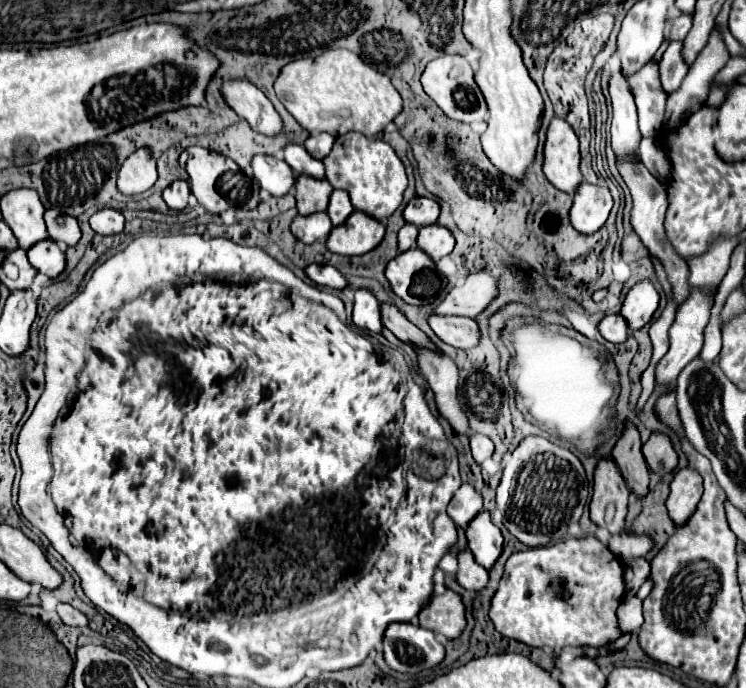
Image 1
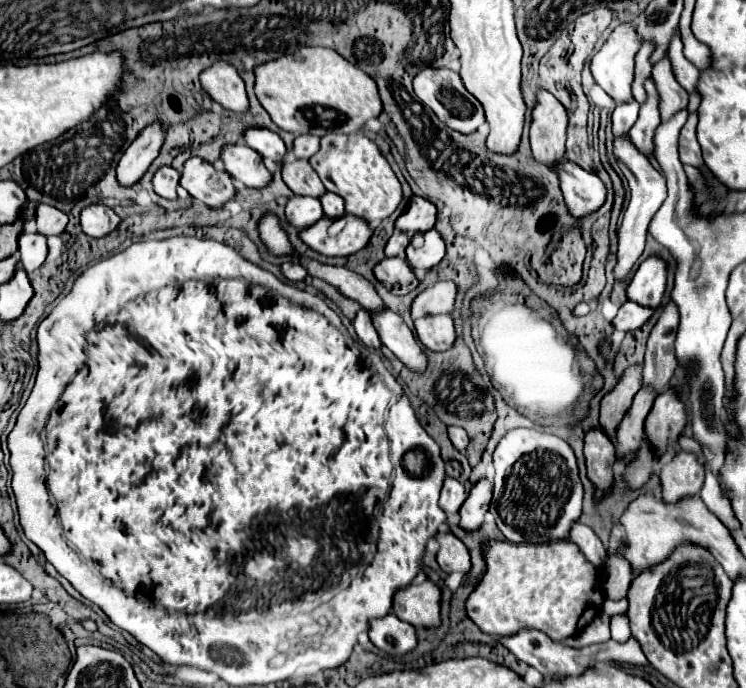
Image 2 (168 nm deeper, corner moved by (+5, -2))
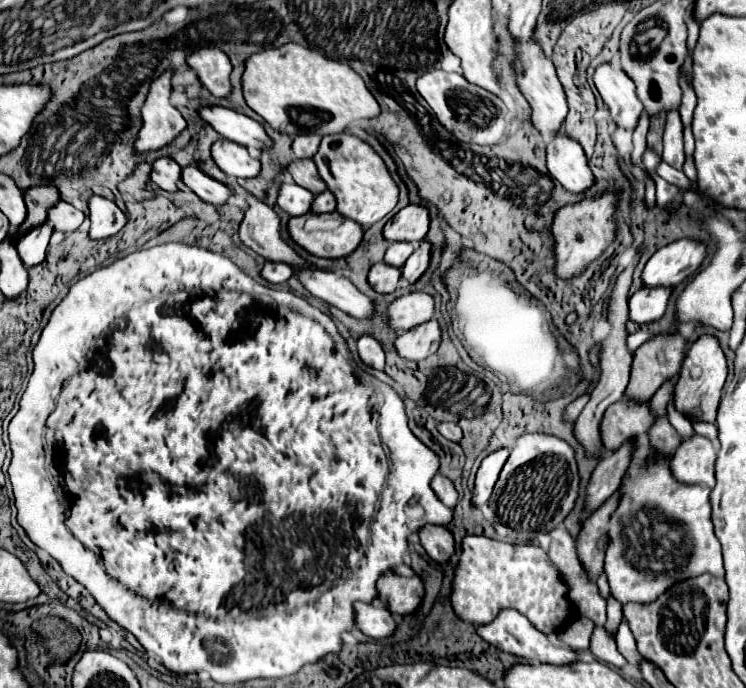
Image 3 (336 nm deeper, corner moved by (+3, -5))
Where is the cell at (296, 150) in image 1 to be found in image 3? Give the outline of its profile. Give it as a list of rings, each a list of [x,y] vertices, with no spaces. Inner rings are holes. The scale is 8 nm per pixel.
[[[213,106],[213,108],[201,108],[201,116],[223,138],[227,138],[231,142],[237,142],[237,144],[253,148],[253,150],[271,150],[273,148],[273,140],[267,136],[265,128],[241,112]]]

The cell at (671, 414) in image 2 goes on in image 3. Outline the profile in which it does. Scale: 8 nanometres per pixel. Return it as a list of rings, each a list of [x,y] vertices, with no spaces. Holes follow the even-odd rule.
[[[701,336],[697,342],[691,344],[691,348],[687,350],[687,356],[683,360],[683,366],[679,372],[679,382],[677,382],[675,394],[673,394],[675,410],[689,416],[691,420],[715,422],[719,398],[723,394],[725,376],[727,376],[727,364],[725,364],[725,354],[723,354],[719,342],[713,336]]]

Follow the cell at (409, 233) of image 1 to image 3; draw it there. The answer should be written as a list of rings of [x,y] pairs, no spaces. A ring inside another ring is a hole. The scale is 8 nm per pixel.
[[[393,242],[385,252],[385,262],[401,268],[407,262],[407,258],[413,254],[415,246],[417,244],[413,244],[413,242]]]

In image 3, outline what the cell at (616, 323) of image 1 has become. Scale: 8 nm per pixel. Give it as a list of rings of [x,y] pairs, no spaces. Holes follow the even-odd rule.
[[[641,288],[629,298],[631,320],[637,324],[649,324],[665,314],[671,290],[667,288]]]

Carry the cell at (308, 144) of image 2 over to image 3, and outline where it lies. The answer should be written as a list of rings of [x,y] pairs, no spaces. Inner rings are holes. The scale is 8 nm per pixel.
[[[301,134],[293,140],[293,152],[297,158],[313,158],[317,152],[321,136],[317,134]]]

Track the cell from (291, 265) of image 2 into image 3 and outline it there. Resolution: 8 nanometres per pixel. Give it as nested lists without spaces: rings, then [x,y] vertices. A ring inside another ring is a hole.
[[[265,262],[261,268],[261,276],[269,284],[285,284],[293,274],[295,274],[293,268],[289,264],[281,264],[281,262]]]

